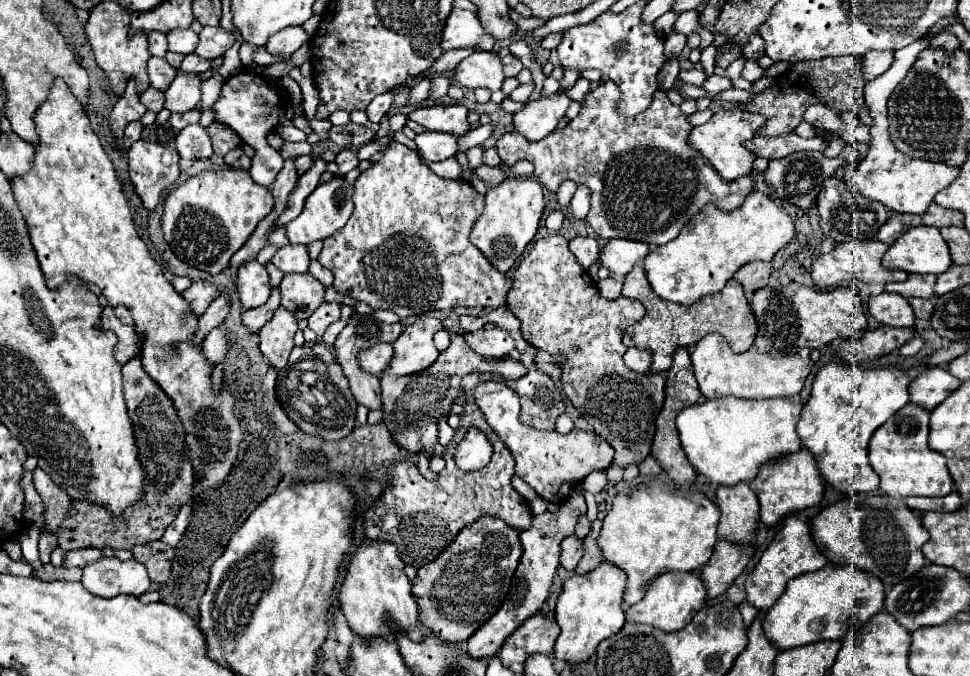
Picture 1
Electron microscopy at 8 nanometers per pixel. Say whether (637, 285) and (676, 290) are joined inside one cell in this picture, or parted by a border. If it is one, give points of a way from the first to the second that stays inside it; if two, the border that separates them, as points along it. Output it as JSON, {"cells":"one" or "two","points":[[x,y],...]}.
{"cells":"two","points":[[642,264],[646,279],[652,291],[658,297],[685,306],[693,305],[706,295],[719,293],[726,286],[726,283],[733,278]]}

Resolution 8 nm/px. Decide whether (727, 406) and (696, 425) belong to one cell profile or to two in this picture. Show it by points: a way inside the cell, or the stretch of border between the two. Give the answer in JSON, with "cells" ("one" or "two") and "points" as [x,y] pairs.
{"cells":"one","points":[[709,409]]}

